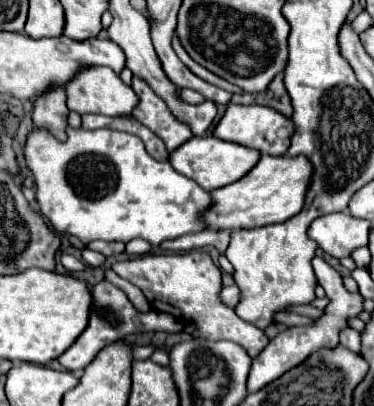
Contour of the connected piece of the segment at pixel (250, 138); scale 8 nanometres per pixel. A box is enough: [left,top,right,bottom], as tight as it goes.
[214,103,294,155]

